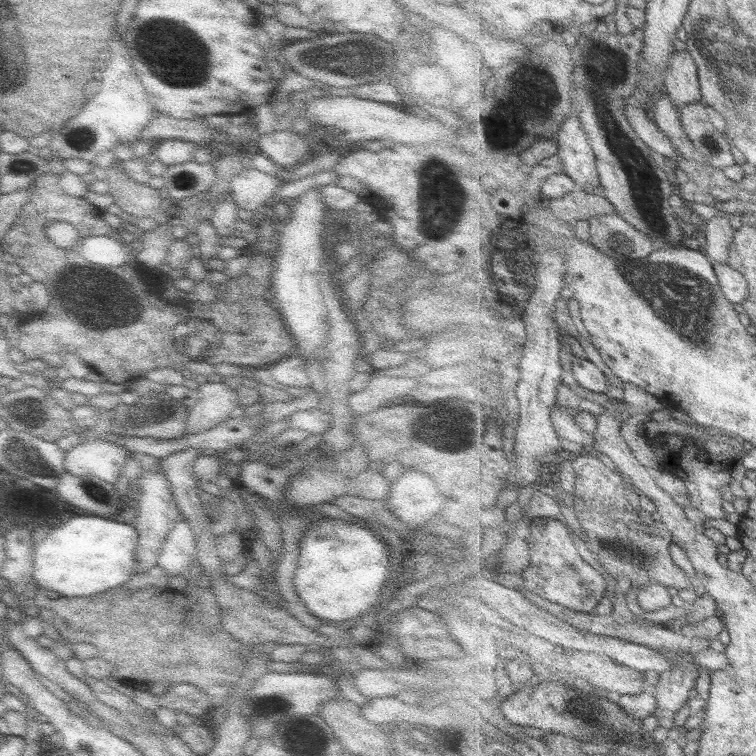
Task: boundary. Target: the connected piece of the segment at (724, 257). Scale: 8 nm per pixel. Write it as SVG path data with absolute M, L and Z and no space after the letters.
M715 216L706 222L707 255L713 261L730 264L730 245L736 237L730 216Z

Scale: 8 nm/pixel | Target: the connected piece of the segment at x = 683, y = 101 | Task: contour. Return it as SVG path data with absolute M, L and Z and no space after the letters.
M689 51L676 52L665 75L664 93L682 109L686 104L700 102L703 97L697 60Z

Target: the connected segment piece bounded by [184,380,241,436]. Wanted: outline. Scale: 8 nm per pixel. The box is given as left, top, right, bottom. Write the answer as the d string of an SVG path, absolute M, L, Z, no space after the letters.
M208 380L198 388L201 396L188 410L184 436L198 434L224 422L232 410L241 404L236 389L225 383Z

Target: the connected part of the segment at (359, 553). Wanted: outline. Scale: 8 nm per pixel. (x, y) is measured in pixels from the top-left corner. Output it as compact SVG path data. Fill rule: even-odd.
M318 520L312 522L311 526L304 532L300 539L299 560L295 572L296 592L312 615L320 620L330 622L342 622L350 618L361 618L366 610L370 610L374 604L380 602L382 594L387 594L386 584L390 580L392 560L390 560L390 546L382 541L373 530L368 530L356 522L342 520Z

